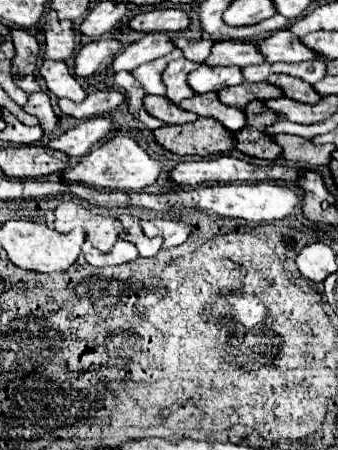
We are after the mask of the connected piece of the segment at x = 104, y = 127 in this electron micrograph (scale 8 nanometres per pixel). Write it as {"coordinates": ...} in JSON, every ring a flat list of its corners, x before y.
{"coordinates":[[95,117,65,131,61,137,51,139,47,147,59,149,69,157,81,157,89,153,95,147,95,143,103,141,111,131,113,131,113,121,109,117]]}

